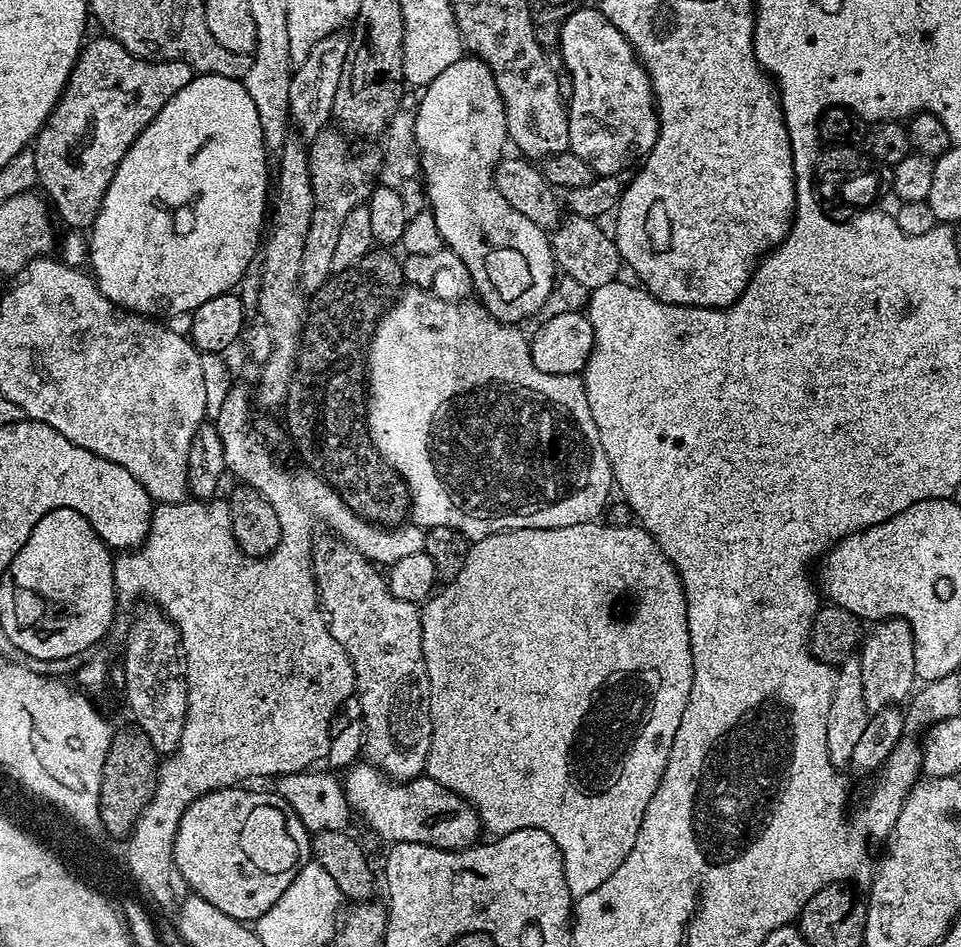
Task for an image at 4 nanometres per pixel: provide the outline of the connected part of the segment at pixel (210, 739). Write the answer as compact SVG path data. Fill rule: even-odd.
M213 498L207 502L191 502L192 504L166 504L160 502L152 509L152 521L148 527L148 537L140 543L139 548L125 551L112 561L114 570L114 586L121 605L136 600L139 596L149 596L151 603L158 606L169 620L180 631L180 643L184 650L184 658L192 658L190 662L200 662L202 672L196 676L188 676L188 709L186 710L186 726L182 730L182 742L173 755L167 757L160 765L160 777L156 783L156 793L144 811L148 816L148 832L150 836L160 834L160 838L168 838L174 842L178 822L182 814L198 798L219 788L231 788L241 782L248 782L251 776L270 776L277 778L289 775L291 772L303 772L311 769L334 744L330 734L330 718L341 711L346 702L356 691L356 675L352 659L346 650L330 634L328 621L320 611L320 598L316 595L316 579L312 573L312 545L314 543L314 524L300 522L284 522L280 528L280 541L276 549L263 558L248 556L238 546L232 533L232 519L228 509L228 501L224 498Z

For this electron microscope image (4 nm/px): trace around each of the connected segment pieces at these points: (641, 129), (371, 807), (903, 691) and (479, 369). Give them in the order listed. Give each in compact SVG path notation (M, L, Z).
M580 6L568 15L560 27L559 52L564 59L563 71L568 72L572 79L572 100L570 96L566 104L569 149L578 154L578 158L582 158L582 162L586 162L596 176L614 175L623 173L628 167L631 169L654 146L660 133L660 113L656 111L656 95L652 93L648 72L636 57L630 42L620 33L618 26L611 24L600 13L599 8Z
M361 762L342 776L346 802L389 845L402 842L429 844L435 848L471 848L481 839L480 816L461 796L421 774L414 780L397 782L374 765Z
M893 616L873 623L871 628L872 633L863 637L858 659L862 666L862 688L866 694L866 706L869 713L873 714L907 701L918 677L912 624L906 622L903 616Z
M411 286L405 287L407 296L400 300L400 308L396 308L396 312L392 312L392 316L388 316L388 320L384 320L384 324L380 324L380 336L376 336L376 341L372 344L372 436L376 436L376 444L380 444L384 456L388 456L388 460L392 460L392 464L396 464L396 468L400 468L400 472L404 472L406 482L411 482L410 489L410 520L411 523L417 524L418 527L425 530L429 528L437 528L438 526L450 526L454 530L458 530L470 542L475 542L493 536L499 532L513 532L514 530L522 530L523 528L561 528L562 526L578 526L579 524L590 524L601 519L600 516L604 512L604 507L608 504L608 495L614 492L614 481L612 478L612 467L606 458L606 450L602 450L602 438L598 438L598 426L594 426L594 414L590 414L590 402L586 398L586 390L584 389L584 381L579 375L563 376L562 374L542 374L542 370L538 370L538 366L534 366L532 361L532 345L529 337L523 336L521 330L515 324L504 324L501 320L495 320L479 302L457 302L455 300L443 300L442 298L434 298L429 292L424 292L420 288Z

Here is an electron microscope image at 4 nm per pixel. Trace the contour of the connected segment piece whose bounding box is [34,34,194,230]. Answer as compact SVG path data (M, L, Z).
M105 34L97 40L88 40L84 47L80 50L80 56L76 59L72 66L72 72L68 75L68 85L64 91L60 93L60 99L56 101L56 107L48 116L47 122L40 128L40 133L36 135L34 141L34 162L36 163L36 178L39 187L44 187L43 195L50 201L51 207L54 209L55 215L65 220L72 230L88 230L96 220L98 210L102 206L102 198L106 194L106 190L110 190L110 182L116 173L116 164L122 162L122 158L126 154L128 147L135 142L138 134L142 134L142 130L146 130L146 126L150 126L150 122L154 122L154 118L162 110L162 106L166 106L166 102L170 102L170 98L174 98L174 94L178 94L178 90L182 90L182 86L189 84L193 78L192 67L186 62L178 62L177 60L143 60L134 54L130 54L130 50L126 50L124 44L120 44L111 36Z

